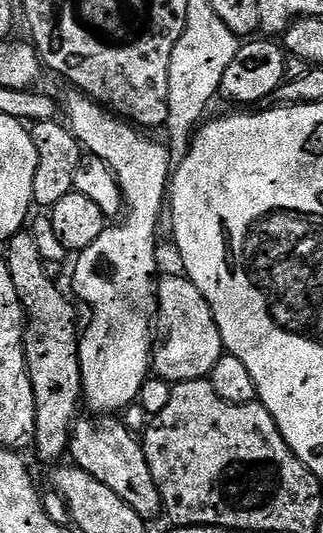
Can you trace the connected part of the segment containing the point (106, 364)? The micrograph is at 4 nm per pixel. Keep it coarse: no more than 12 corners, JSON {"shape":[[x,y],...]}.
{"shape":[[82,92],[65,122],[125,213],[78,251],[92,415],[136,405],[153,370],[155,233],[173,158]]}

